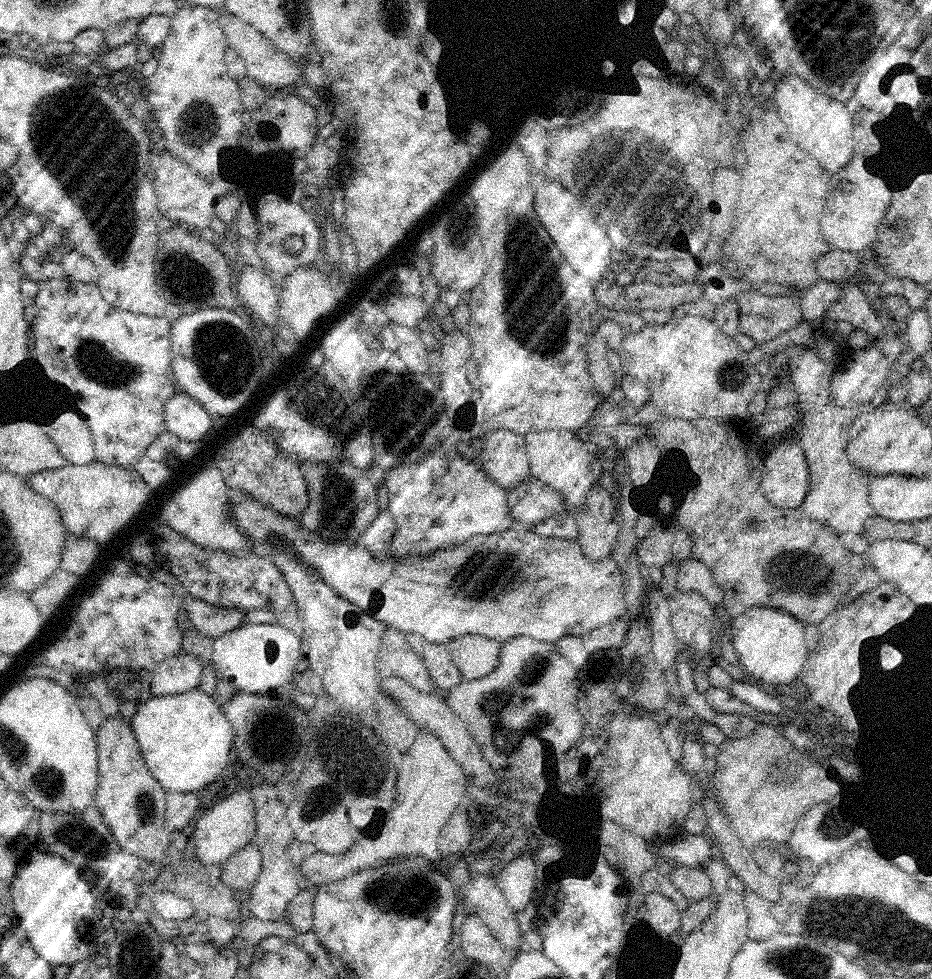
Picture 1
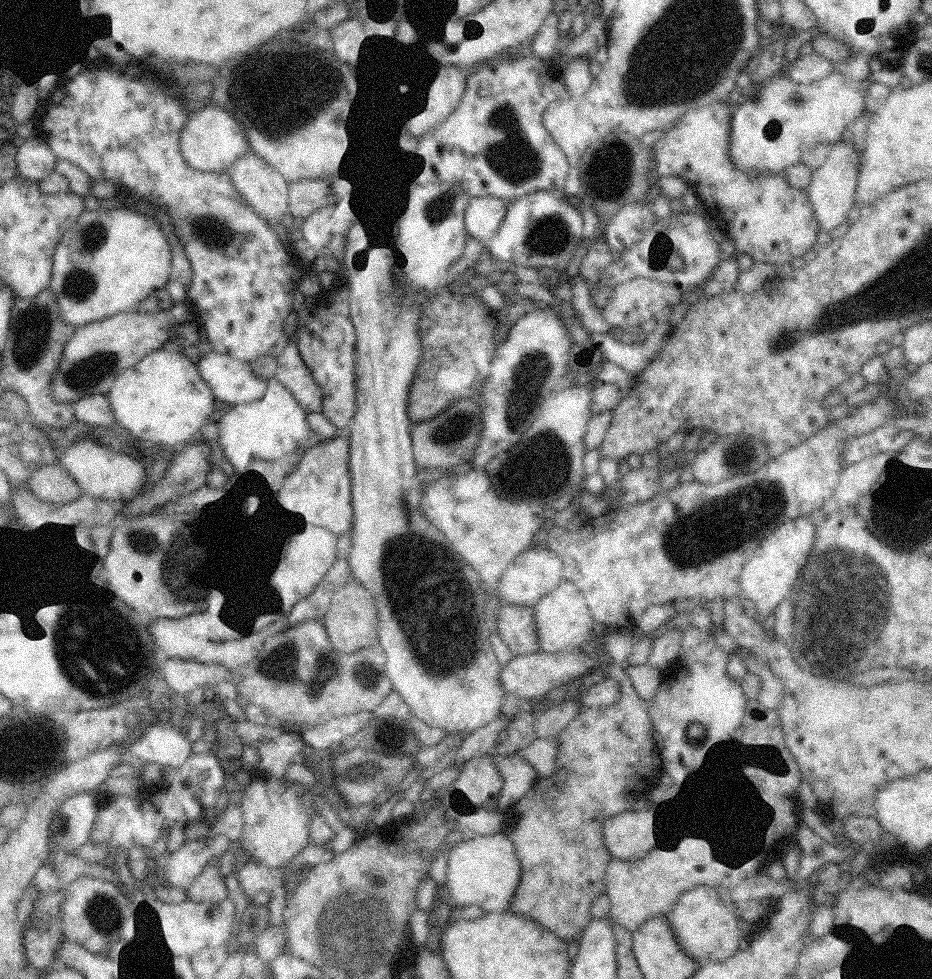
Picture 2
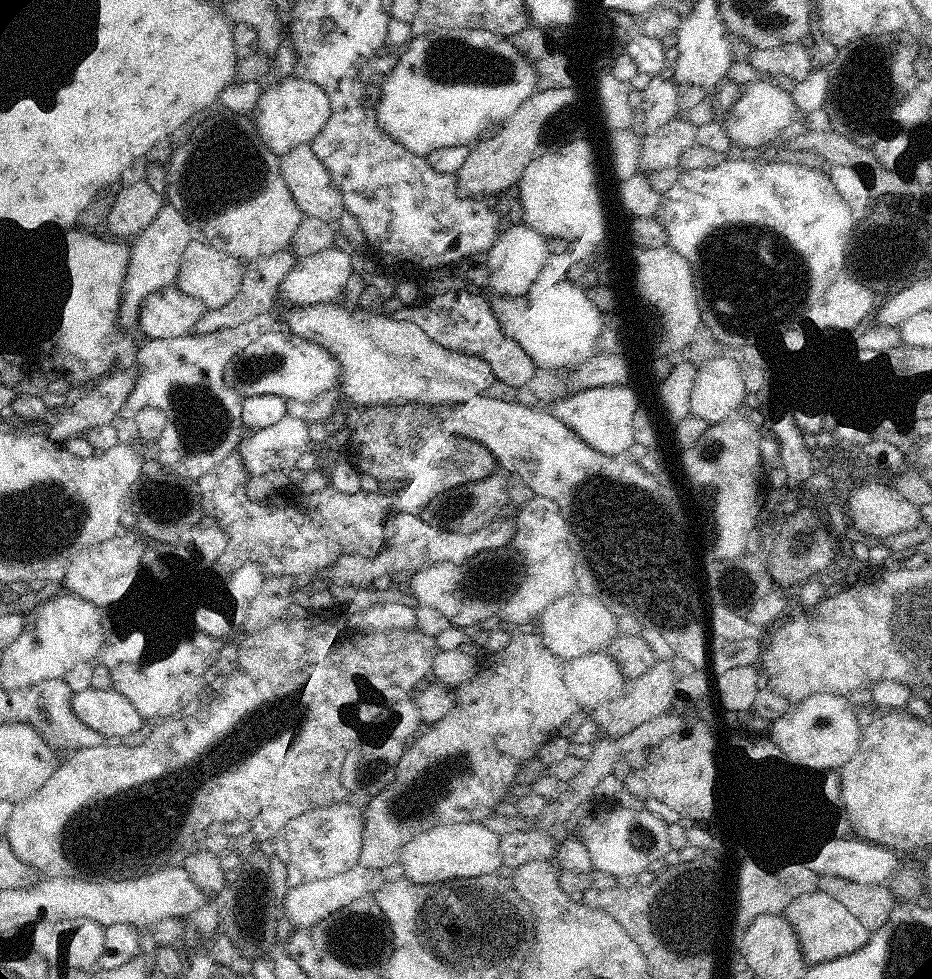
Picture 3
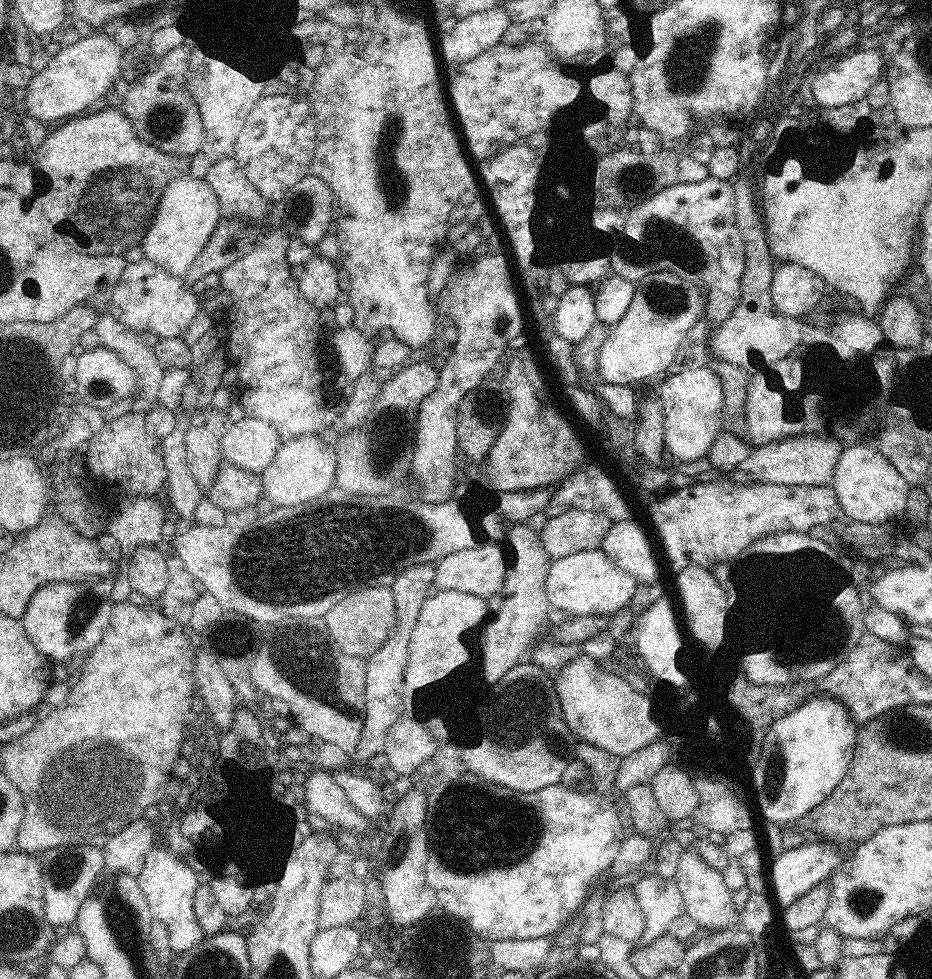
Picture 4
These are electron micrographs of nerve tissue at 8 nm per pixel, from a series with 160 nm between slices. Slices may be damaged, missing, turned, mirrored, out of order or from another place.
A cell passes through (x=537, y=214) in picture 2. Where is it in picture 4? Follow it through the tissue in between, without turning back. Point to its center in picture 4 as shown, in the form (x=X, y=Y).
(x=574, y=314)

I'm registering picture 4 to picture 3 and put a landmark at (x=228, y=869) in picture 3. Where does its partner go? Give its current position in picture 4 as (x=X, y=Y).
(x=320, y=28)

